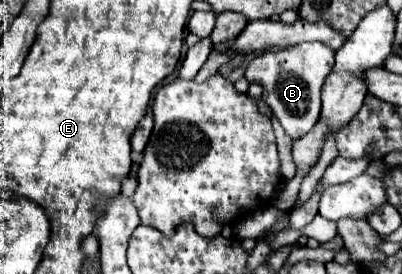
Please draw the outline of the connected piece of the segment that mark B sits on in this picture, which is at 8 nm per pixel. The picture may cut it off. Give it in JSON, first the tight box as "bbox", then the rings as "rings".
{"bbox":[246,42,334,138],"rings":[[[306,42],[280,52],[266,52],[254,58],[246,68],[246,80],[262,84],[262,100],[270,106],[284,132],[300,138],[318,122],[320,116],[320,88],[334,66],[334,52],[322,42]]]}

